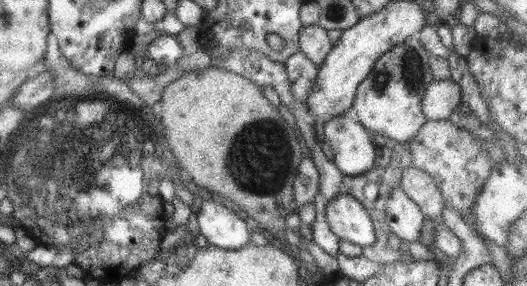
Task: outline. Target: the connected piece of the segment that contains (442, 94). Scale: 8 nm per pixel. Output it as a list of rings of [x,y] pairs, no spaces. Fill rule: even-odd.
[[[450,79],[431,81],[421,96],[421,114],[425,122],[447,120],[451,112],[461,103],[460,88]]]

